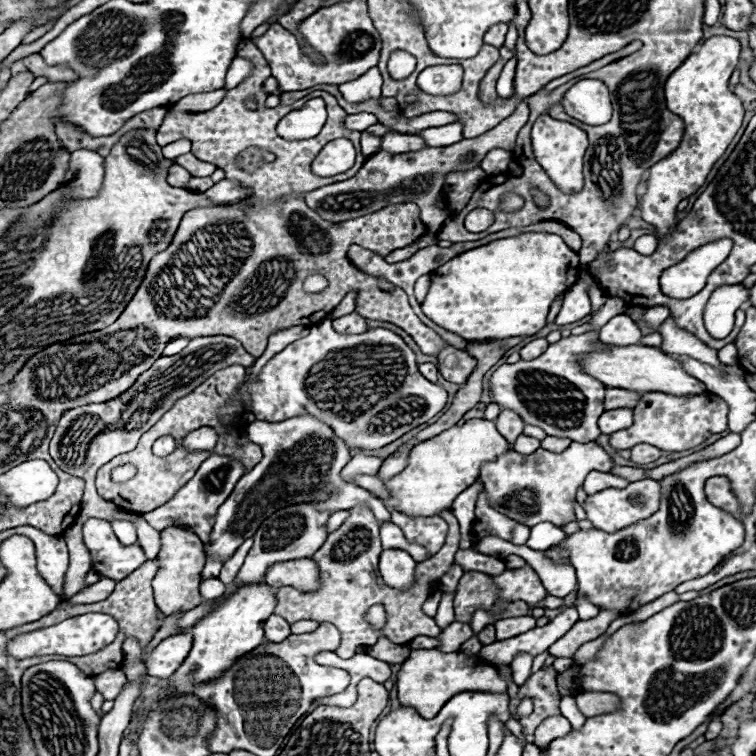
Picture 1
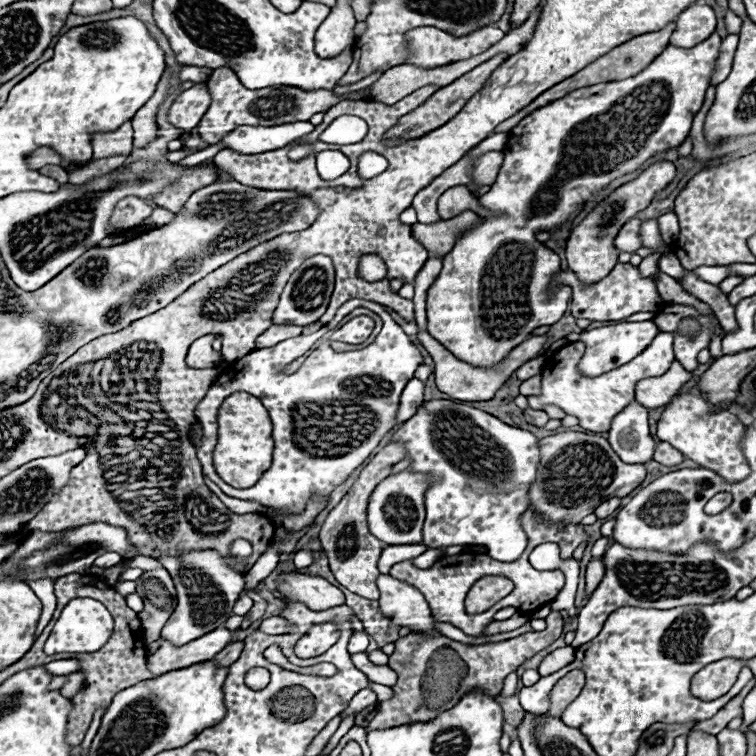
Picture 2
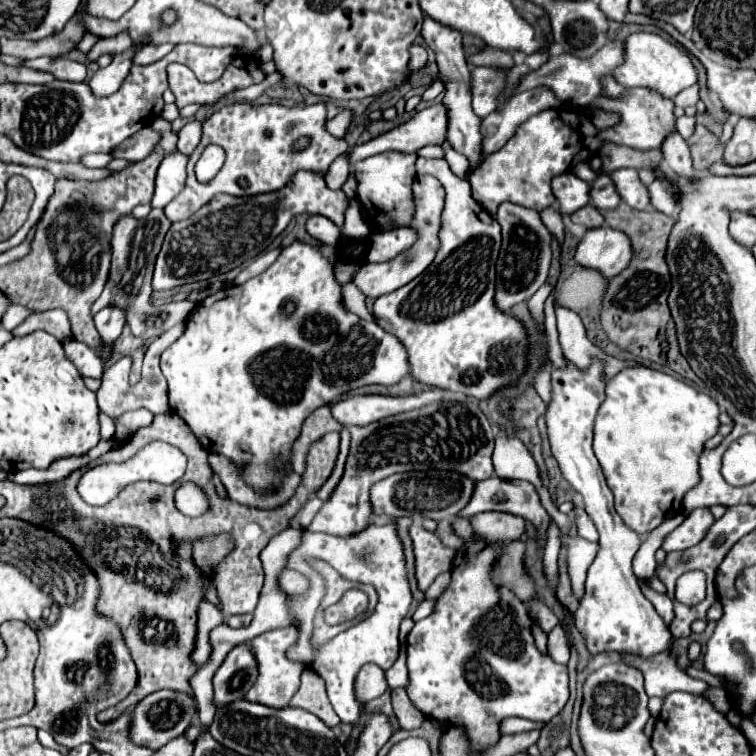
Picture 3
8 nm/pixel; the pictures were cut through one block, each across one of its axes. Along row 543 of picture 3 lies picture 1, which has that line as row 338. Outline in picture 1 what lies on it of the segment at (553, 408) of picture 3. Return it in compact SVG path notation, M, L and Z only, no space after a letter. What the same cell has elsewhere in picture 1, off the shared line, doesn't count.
M626 314L614 316L612 320L608 320L608 324L600 328L600 342L608 346L630 346L638 344L640 338L642 338L640 328Z

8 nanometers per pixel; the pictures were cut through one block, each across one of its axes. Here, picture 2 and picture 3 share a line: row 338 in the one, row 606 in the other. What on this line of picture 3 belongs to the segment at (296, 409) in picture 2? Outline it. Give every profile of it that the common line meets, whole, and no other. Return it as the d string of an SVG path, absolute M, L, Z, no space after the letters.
M370 522L360 534L350 534L350 538L340 538L334 534L324 534L324 532L310 532L304 530L300 546L294 550L294 556L316 556L322 558L324 562L330 562L330 566L344 578L354 582L364 582L372 584L378 592L378 604L370 616L366 616L362 622L354 624L346 632L340 632L334 636L328 644L322 646L322 650L316 650L312 654L300 656L300 626L298 630L298 640L294 646L286 650L286 656L296 662L304 662L308 668L312 668L324 682L326 682L326 692L328 698L340 716L342 722L356 722L362 714L362 706L358 706L354 698L354 678L358 670L372 662L380 664L384 671L391 668L396 662L400 652L399 632L400 622L406 618L410 604L412 604L412 592L410 592L410 582L406 576L406 558L404 558L404 548L398 538L398 526L396 522L388 522L378 526L376 522Z

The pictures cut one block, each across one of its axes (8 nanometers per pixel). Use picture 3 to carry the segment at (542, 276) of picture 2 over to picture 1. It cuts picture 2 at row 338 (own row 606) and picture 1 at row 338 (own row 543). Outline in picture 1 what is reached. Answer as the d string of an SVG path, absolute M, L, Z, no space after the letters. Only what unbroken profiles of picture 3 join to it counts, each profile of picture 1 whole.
M526 232L468 250L436 268L422 312L468 342L532 336L546 326L550 304L576 284L578 254L556 234Z

